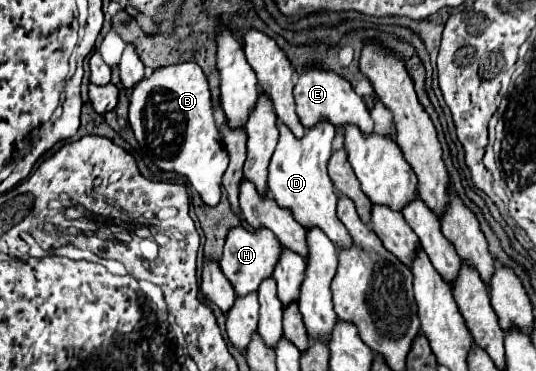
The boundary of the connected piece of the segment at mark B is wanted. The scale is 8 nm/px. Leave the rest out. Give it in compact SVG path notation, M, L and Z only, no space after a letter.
M184 61L184 63L154 69L150 77L144 77L140 83L136 83L136 87L132 87L130 91L128 119L140 149L146 149L144 153L150 155L160 169L184 175L206 205L216 205L220 201L222 173L228 165L228 155L226 155L226 147L220 141L218 127L214 123L212 99L210 99L206 75L194 61Z

